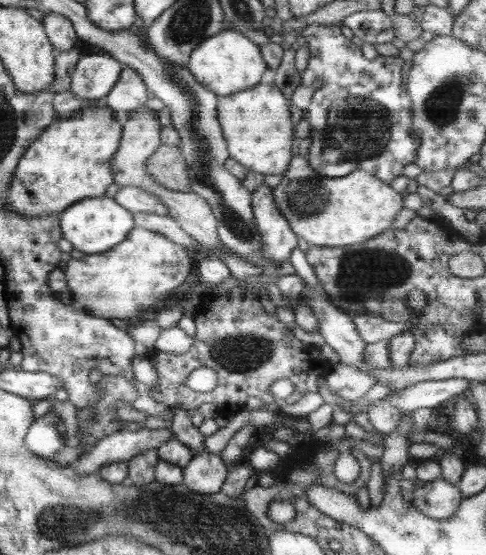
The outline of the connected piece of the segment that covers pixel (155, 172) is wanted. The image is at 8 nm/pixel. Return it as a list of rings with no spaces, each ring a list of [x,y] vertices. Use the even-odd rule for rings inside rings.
[[[162,145],[145,165],[157,184],[180,192],[190,191],[185,159],[177,146]]]

